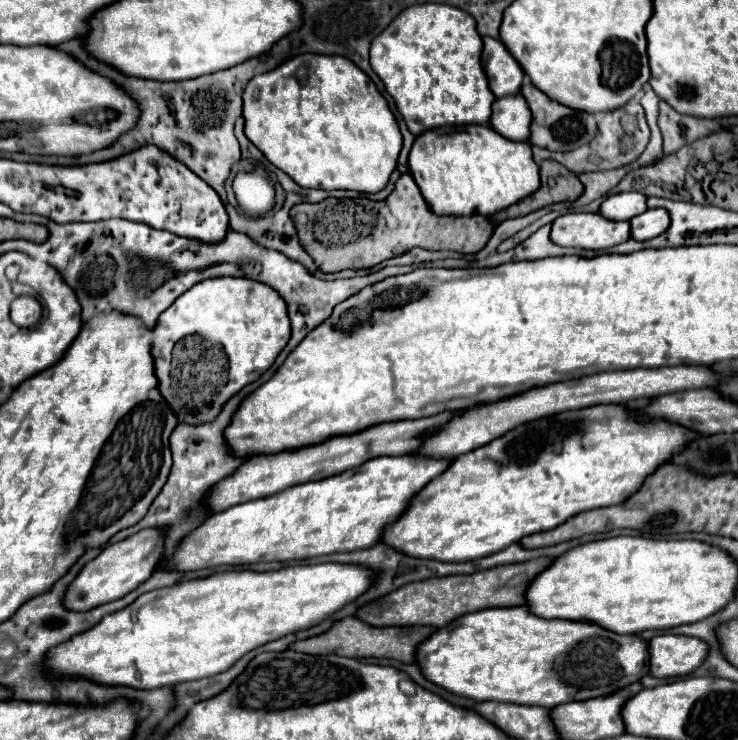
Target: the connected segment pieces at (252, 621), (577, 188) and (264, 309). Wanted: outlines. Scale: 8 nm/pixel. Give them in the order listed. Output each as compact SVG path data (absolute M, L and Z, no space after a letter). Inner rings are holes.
M321 562L283 566L269 572L231 570L207 578L183 580L139 596L127 608L105 616L95 628L71 638L59 648L53 648L47 654L47 666L53 674L83 676L101 684L123 684L133 688L159 688L215 676L229 670L247 652L287 634L307 630L333 616L351 600L363 596L371 584L375 584L375 576L377 574L371 568L363 568L363 564Z
M547 160L541 164L541 188L535 194L519 200L517 204L493 214L491 222L495 224L497 220L505 222L511 218L519 218L519 216L525 216L539 208L545 208L549 204L571 202L571 200L579 198L581 192L583 192L583 186L573 172L563 168L559 162Z
M211 278L195 284L183 296L179 296L157 320L153 328L151 356L155 362L155 376L159 380L159 392L173 408L179 424L203 424L213 422L229 398L233 398L247 384L255 382L263 372L271 368L281 348L291 336L285 300L267 284L247 278Z

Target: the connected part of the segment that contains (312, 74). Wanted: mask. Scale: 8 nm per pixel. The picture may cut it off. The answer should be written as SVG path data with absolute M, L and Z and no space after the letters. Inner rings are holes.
M303 54L283 66L255 76L243 92L245 136L265 158L303 188L379 192L387 186L401 152L401 132L395 116L371 78L343 56Z

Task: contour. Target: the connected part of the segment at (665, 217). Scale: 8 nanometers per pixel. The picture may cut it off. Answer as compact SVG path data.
M665 208L645 210L631 220L631 236L635 240L651 240L669 228L669 212Z

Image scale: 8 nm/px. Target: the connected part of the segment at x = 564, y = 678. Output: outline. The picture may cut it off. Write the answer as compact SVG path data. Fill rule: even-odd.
M527 606L519 608L487 608L483 612L471 612L447 628L437 630L419 648L419 664L427 680L445 690L473 698L477 702L499 700L517 702L525 706L555 708L565 702L589 700L597 696L609 696L647 674L649 652L639 642L639 636L621 636L609 632L591 622L575 620L547 620L533 614Z

